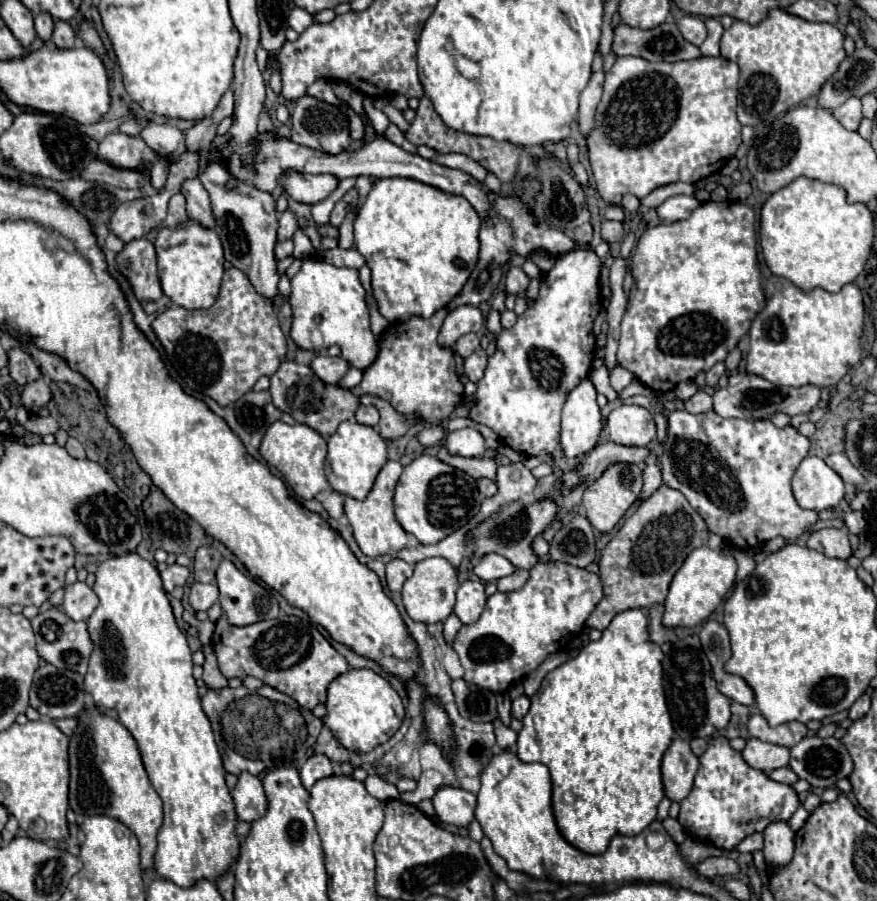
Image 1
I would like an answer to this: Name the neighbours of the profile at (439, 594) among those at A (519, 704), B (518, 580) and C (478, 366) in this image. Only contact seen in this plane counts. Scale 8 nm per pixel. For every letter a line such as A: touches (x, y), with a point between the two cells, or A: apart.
A: apart
B: apart
C: apart

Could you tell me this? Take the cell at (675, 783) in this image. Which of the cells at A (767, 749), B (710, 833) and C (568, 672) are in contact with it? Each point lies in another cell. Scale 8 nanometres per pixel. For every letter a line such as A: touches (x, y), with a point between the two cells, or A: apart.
A: apart
B: touches (693, 780)
C: touches (660, 768)

